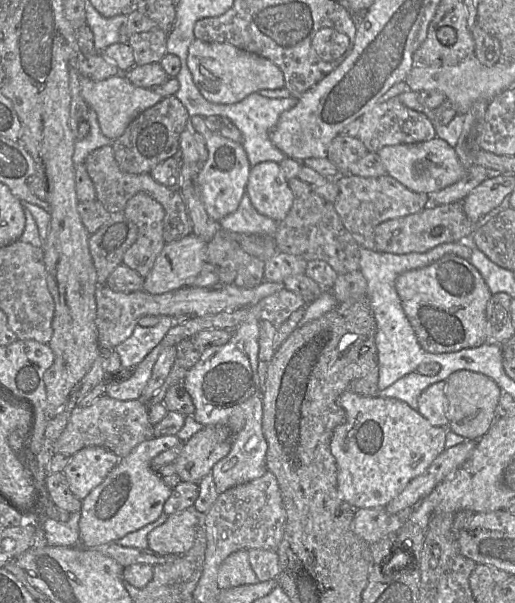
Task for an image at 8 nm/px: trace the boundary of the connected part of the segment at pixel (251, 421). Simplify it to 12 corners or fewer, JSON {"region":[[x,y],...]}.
{"region":[[263,402],[242,406],[244,428],[211,470],[219,493],[260,478],[268,444]]}

